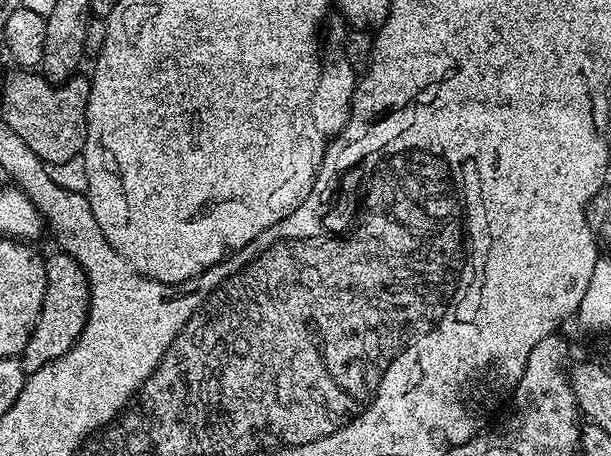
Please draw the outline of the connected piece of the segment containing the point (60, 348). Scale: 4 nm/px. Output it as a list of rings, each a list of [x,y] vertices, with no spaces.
[[[54,251],[51,257],[45,258],[46,286],[44,303],[36,319],[36,327],[20,355],[22,368],[32,374],[50,361],[63,357],[80,339],[90,314],[90,281],[84,275],[80,263],[67,253]]]

